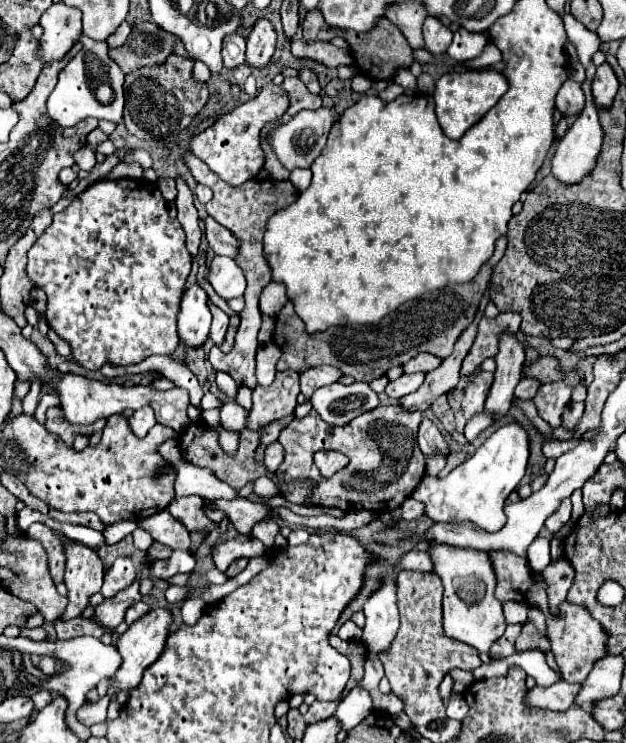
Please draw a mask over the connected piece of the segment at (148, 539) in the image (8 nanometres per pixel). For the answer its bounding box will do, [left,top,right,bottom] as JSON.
[132,527,154,551]

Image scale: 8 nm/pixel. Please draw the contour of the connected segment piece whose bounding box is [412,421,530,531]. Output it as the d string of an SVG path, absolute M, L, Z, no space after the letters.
M514 421L514 423L508 423L508 425L500 427L500 429L496 429L476 449L476 453L472 457L468 457L462 465L458 465L448 477L444 477L444 479L424 477L420 481L420 485L416 487L416 493L412 493L412 497L416 497L418 501L426 503L426 515L432 521L472 521L472 523L476 523L478 527L482 527L486 531L498 531L506 523L504 501L518 487L520 479L526 475L528 459L530 459L530 439L528 439L528 431L524 429L522 423Z

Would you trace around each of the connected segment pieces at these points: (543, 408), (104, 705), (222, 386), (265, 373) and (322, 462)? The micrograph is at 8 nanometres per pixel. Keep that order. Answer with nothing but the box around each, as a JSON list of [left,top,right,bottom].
[[534,381,570,427],[78,686,119,725],[216,371,238,399],[256,341,280,387],[314,451,348,477]]

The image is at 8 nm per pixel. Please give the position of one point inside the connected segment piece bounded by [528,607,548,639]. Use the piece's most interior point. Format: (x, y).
(535, 614)

